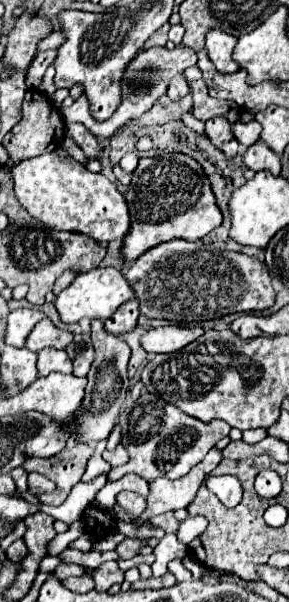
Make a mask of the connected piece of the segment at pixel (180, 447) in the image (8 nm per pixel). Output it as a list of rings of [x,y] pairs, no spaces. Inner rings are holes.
[[[152,393],[140,395],[140,399],[120,415],[120,427],[122,445],[126,447],[130,461],[122,467],[114,467],[106,475],[108,481],[120,479],[124,473],[136,473],[146,481],[156,477],[182,477],[188,469],[200,463],[222,437],[228,437],[230,433],[230,427],[224,421],[216,419],[212,423],[202,423]]]

